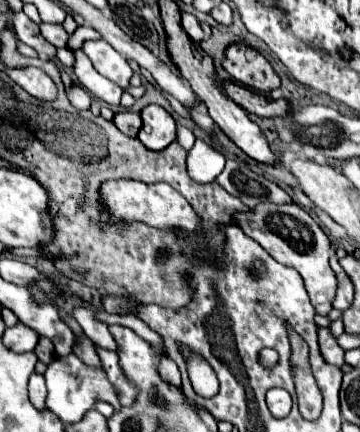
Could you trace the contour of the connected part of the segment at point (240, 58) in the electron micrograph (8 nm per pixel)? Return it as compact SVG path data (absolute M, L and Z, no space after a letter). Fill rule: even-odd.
M235 42L225 50L223 68L233 80L259 92L271 92L281 84L271 64L255 48L243 42Z

